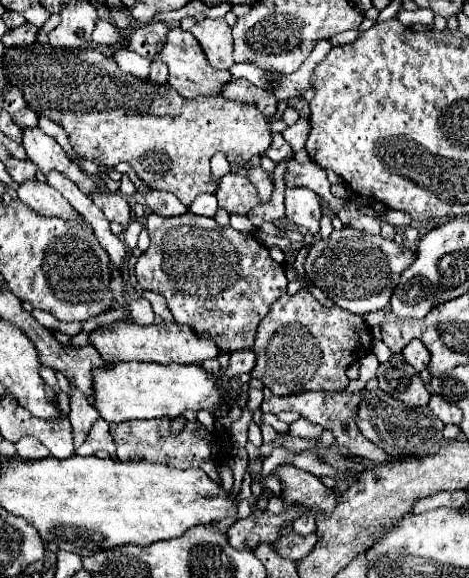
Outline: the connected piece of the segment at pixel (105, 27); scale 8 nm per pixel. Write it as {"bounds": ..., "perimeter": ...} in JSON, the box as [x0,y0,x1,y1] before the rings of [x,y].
{"bounds":[93,21,125,47],"perimeter":[[[97,21],[95,31],[93,31],[93,43],[111,47],[111,45],[121,45],[123,41],[125,41],[125,37],[115,25],[111,25],[109,21]]]}

